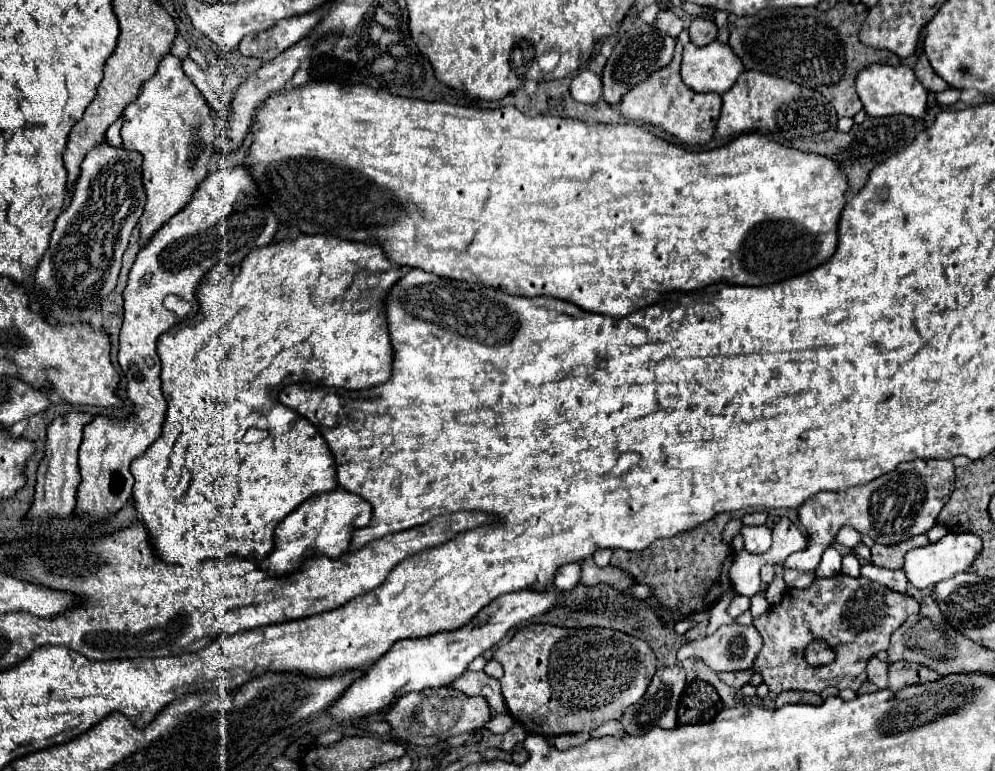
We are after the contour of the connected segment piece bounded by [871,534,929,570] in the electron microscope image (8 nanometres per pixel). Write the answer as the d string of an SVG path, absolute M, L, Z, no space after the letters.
M921 534L921 536L913 536L911 540L905 540L905 542L899 542L899 544L893 544L893 546L883 546L883 544L873 544L871 548L871 562L875 566L881 566L881 568L901 568L903 564L903 554L911 548L917 548L917 546L925 546L929 544L927 536Z

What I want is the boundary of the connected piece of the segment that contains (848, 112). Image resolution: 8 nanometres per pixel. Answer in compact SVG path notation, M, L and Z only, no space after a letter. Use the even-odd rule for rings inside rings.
M839 2L835 8L823 12L817 8L769 8L759 12L757 16L749 18L737 18L729 24L731 26L731 38L729 46L733 52L741 58L743 66L747 70L761 70L765 74L773 74L779 78L787 78L799 86L811 88L821 92L829 102L835 106L839 116L855 116L863 110L859 96L855 94L855 78L861 72L861 68L869 64L889 64L899 66L901 60L893 52L883 52L875 48L867 48L859 42L859 30L867 18L867 6L851 4L851 2Z

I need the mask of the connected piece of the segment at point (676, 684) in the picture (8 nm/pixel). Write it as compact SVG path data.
M669 666L663 670L657 670L653 676L653 682L649 684L647 692L643 694L643 700L639 700L637 704L629 706L623 710L623 716L619 720L619 724L625 728L625 734L629 736L639 736L649 732L651 728L659 726L665 730L671 730L677 726L677 704L679 704L679 696L685 688L685 670L679 666Z

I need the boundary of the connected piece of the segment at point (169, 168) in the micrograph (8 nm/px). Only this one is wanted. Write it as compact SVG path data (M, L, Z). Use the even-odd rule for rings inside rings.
M173 54L163 56L157 74L143 84L141 94L125 108L123 116L123 146L143 152L143 184L147 188L147 208L143 212L139 240L143 248L171 216L191 202L195 190L207 176L215 152L215 126L205 98L185 76L181 60Z

